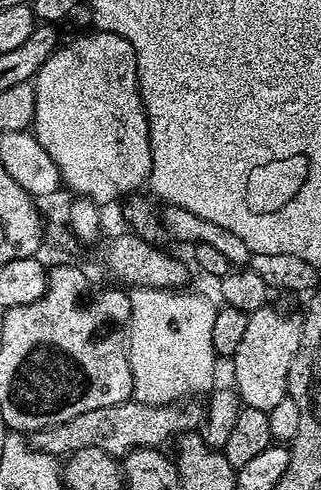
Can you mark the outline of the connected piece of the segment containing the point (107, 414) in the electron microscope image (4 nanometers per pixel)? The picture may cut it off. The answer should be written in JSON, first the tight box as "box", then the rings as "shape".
{"box":[28,398,206,458],"shape":[[[130,398],[119,402],[115,406],[103,406],[100,410],[87,410],[83,414],[75,414],[71,422],[63,422],[59,426],[47,426],[43,430],[32,433],[28,437],[29,447],[43,454],[51,454],[58,458],[68,458],[75,450],[87,450],[88,448],[98,448],[107,450],[107,454],[118,458],[124,457],[125,453],[136,448],[161,448],[165,443],[178,438],[185,432],[196,432],[206,423],[206,409],[193,398],[176,404],[144,404],[136,398]]]}

